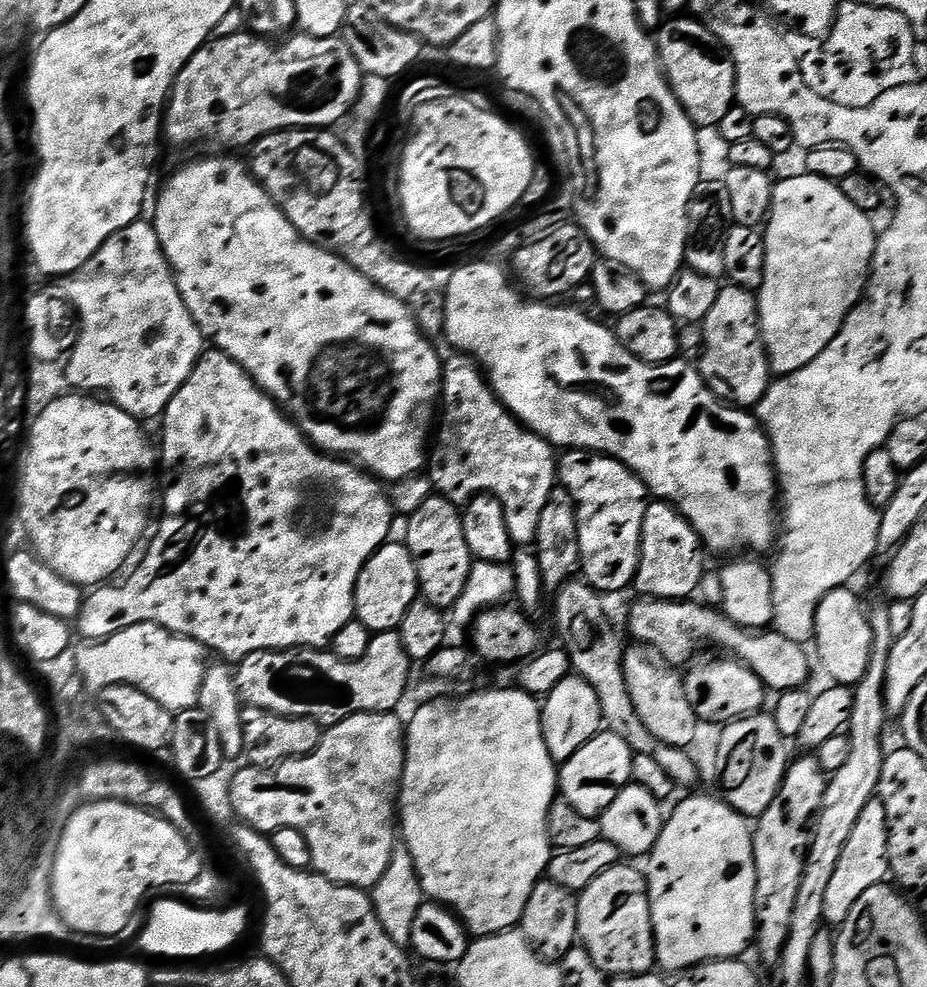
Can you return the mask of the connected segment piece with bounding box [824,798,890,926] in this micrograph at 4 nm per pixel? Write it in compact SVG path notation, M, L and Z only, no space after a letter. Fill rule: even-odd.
M878 798L866 802L858 822L854 822L854 830L842 849L842 858L838 858L838 866L830 878L830 886L826 889L826 906L824 907L824 924L839 926L846 922L854 902L870 890L870 886L878 886L889 879L888 866L888 819L886 806Z

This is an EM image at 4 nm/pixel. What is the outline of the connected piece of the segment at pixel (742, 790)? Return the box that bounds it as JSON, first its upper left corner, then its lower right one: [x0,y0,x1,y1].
[716,714,790,818]

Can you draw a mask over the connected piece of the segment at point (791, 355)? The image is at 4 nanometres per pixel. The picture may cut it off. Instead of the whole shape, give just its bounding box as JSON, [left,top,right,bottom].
[758,176,878,377]

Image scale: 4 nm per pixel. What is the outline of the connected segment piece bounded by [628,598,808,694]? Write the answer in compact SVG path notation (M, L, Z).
M640 598L637 601L628 616L628 628L636 639L633 641L651 648L661 660L673 666L695 661L696 652L703 648L721 648L724 651L721 653L745 664L761 680L765 689L772 691L773 688L773 693L800 690L807 685L804 684L808 680L808 656L804 653L805 649L790 642L780 632L739 628L724 616L723 611L715 607L703 608L688 600Z

